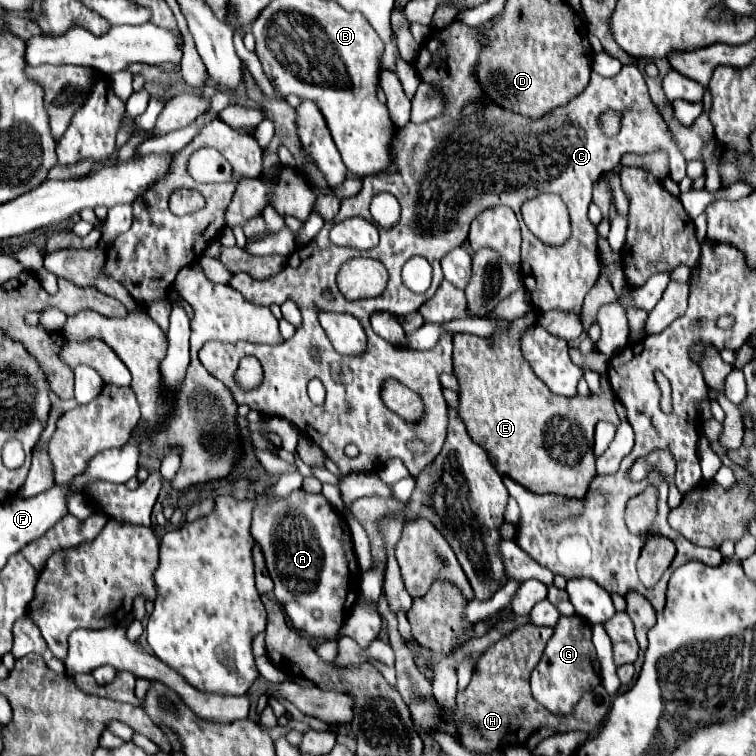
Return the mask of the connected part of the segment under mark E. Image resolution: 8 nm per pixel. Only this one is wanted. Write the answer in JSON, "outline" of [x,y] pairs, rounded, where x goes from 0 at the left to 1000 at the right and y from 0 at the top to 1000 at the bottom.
{"outline":[[[700,410],[689,421],[681,421],[671,437],[657,437],[647,447],[626,442],[599,444],[599,489],[610,508],[607,521],[607,548],[618,563],[620,577],[634,590],[642,590],[657,608],[657,622],[665,630],[679,632],[684,640],[694,643],[708,653],[737,653],[771,659],[782,632],[787,630],[787,603],[784,603],[784,566],[790,558],[800,556],[819,563],[819,553],[811,540],[811,519],[803,497],[795,497],[798,521],[795,524],[737,524],[708,497],[697,476],[687,466],[687,442],[702,429],[710,429],[710,413]]]}

